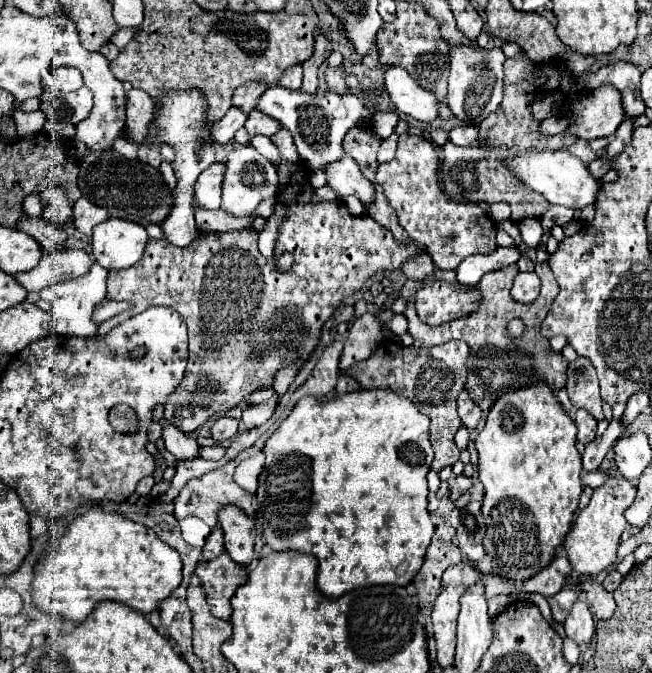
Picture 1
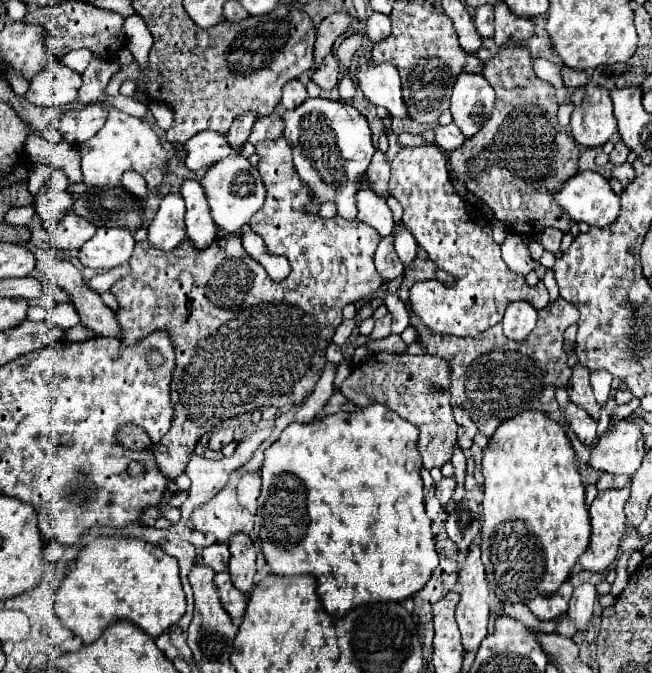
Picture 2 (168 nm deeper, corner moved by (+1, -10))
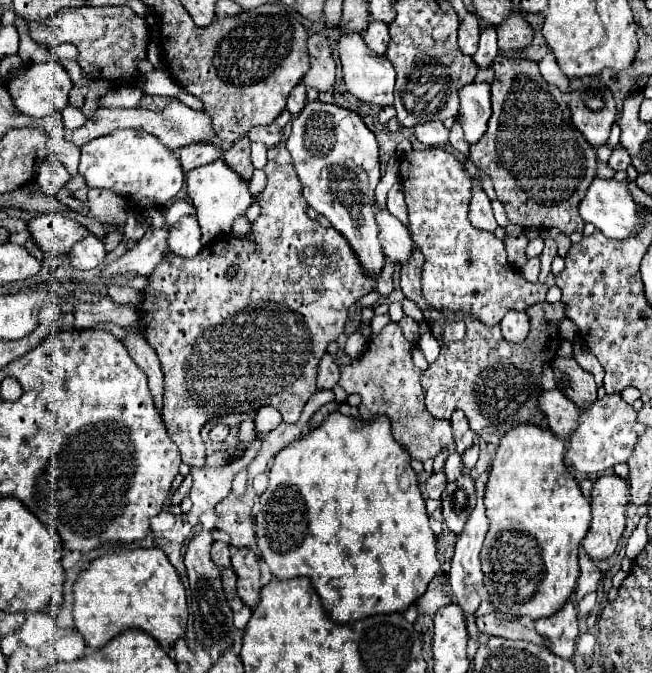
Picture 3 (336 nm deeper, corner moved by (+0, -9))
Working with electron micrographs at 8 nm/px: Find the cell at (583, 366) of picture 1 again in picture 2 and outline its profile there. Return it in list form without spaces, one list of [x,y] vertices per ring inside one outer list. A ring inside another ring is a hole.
[[[576,364],[572,368],[572,376],[570,376],[570,382],[566,386],[568,390],[568,396],[570,400],[584,408],[594,420],[598,420],[598,412],[600,412],[600,406],[594,398],[594,392],[592,392],[592,386],[590,386],[590,370],[586,370],[584,366]]]

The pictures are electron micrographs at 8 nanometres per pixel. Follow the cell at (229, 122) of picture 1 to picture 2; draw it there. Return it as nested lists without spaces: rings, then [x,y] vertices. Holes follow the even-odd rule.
[[[200,132],[194,138],[190,138],[184,144],[186,150],[186,158],[184,164],[188,170],[200,170],[200,168],[208,168],[216,162],[220,162],[222,158],[226,158],[228,154],[232,154],[232,148],[226,140],[226,136],[218,134],[218,132]]]

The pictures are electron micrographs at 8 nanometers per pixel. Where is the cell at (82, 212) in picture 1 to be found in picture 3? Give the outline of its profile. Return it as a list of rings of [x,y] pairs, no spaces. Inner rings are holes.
[[[59,213],[38,214],[33,221],[29,221],[29,231],[41,249],[53,255],[69,253],[77,241],[89,235],[87,227]]]

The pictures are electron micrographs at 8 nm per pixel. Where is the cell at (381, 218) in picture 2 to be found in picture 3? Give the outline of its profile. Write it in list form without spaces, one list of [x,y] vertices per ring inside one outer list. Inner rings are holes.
[[[375,207],[375,219],[379,225],[379,241],[385,257],[397,261],[399,265],[405,263],[413,249],[413,241],[409,237],[407,227],[403,227],[397,217],[393,217],[387,209],[381,207]]]

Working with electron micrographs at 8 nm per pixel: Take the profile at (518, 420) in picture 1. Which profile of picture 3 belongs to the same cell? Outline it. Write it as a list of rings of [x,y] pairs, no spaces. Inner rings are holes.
[[[523,423],[513,427],[497,447],[489,481],[485,487],[485,507],[489,517],[489,531],[481,551],[481,565],[485,573],[485,589],[491,595],[495,609],[513,617],[547,617],[569,601],[577,577],[577,555],[581,541],[591,525],[591,505],[583,497],[575,477],[565,465],[565,443],[547,427]]]

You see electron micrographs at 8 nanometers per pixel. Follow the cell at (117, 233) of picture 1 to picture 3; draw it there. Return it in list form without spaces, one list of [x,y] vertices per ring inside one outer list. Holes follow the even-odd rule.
[[[95,235],[81,239],[69,251],[69,259],[75,269],[97,269],[105,263],[105,255],[107,255],[105,243]]]

